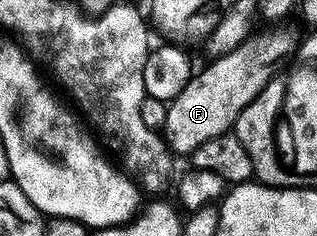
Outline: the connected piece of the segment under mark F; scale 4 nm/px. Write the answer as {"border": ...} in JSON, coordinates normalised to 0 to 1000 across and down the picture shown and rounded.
{"border":[[[861,136],[852,153],[808,153],[767,174],[751,203],[716,229],[662,250],[659,275],[637,305],[631,292],[590,347],[590,364],[577,364],[577,398],[530,428],[527,517],[514,559],[549,648],[606,653],[640,602],[653,602],[678,576],[713,572],[754,500],[767,449],[779,449],[779,432],[792,432],[792,415],[804,415],[804,398],[817,398],[817,381],[830,381],[830,364],[842,364],[849,335],[868,318],[861,271],[880,267],[899,233],[909,242],[927,216],[931,169],[924,186],[921,161],[899,136]]]}

